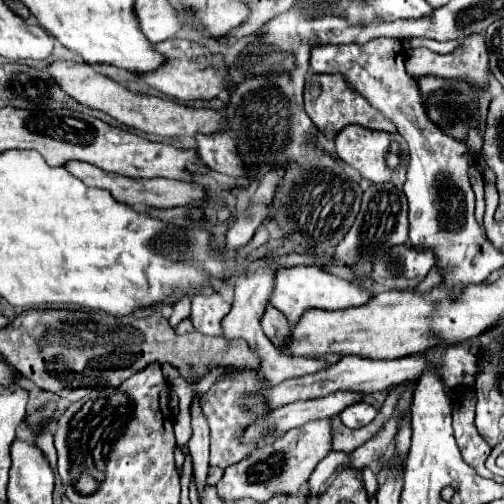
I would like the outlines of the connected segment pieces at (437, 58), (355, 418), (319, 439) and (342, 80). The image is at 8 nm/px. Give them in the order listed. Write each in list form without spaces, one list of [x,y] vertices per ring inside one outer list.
[[[482,33],[468,35],[468,37],[464,39],[464,47],[458,49],[456,53],[450,53],[450,55],[440,55],[440,53],[434,53],[434,51],[430,51],[430,49],[424,49],[424,47],[412,49],[412,51],[408,53],[408,59],[406,59],[406,71],[408,71],[408,75],[412,75],[412,77],[438,75],[438,77],[466,79],[466,81],[470,81],[470,85],[474,85],[476,89],[486,89],[486,87],[488,87],[488,49],[486,49],[486,43],[484,43],[484,35],[482,35]]]
[[[356,403],[354,407],[346,407],[346,411],[340,413],[340,421],[348,429],[358,429],[368,425],[376,417],[376,409],[368,403]]]
[[[330,419],[310,421],[300,429],[290,429],[284,437],[254,451],[242,463],[228,467],[224,471],[224,477],[216,483],[218,497],[228,503],[238,499],[254,499],[258,503],[264,503],[278,493],[298,491],[302,485],[306,485],[314,467],[330,453],[330,449],[332,449]]]
[[[340,73],[308,75],[306,87],[304,87],[304,103],[306,103],[306,113],[310,115],[312,123],[328,139],[334,139],[338,131],[346,125],[362,125],[368,129],[382,129],[386,133],[396,133],[396,125],[386,115],[382,115],[378,109],[374,109],[358,91],[354,91],[354,87],[348,85],[346,77]]]

